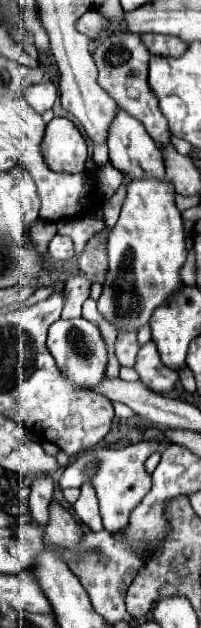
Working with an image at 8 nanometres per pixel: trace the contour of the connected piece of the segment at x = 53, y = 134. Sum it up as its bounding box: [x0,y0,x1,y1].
[42,118,86,172]

